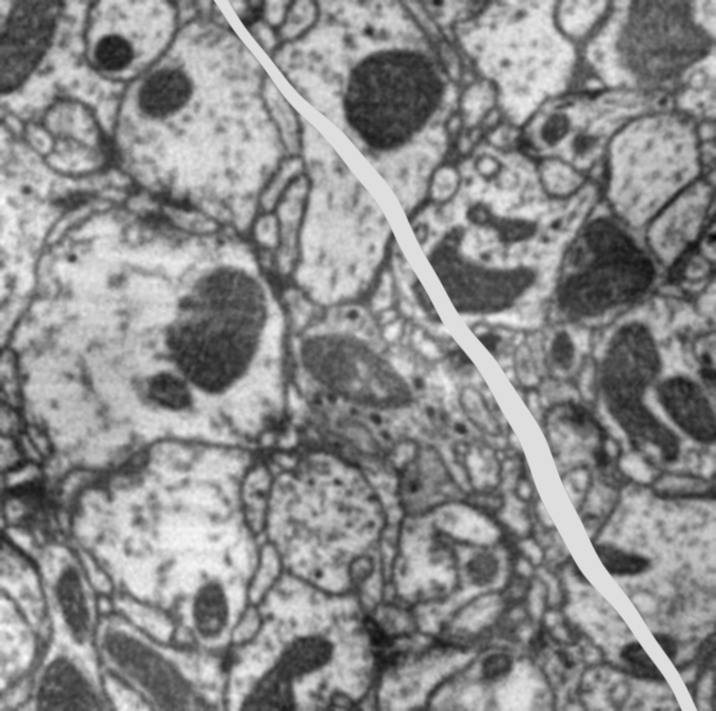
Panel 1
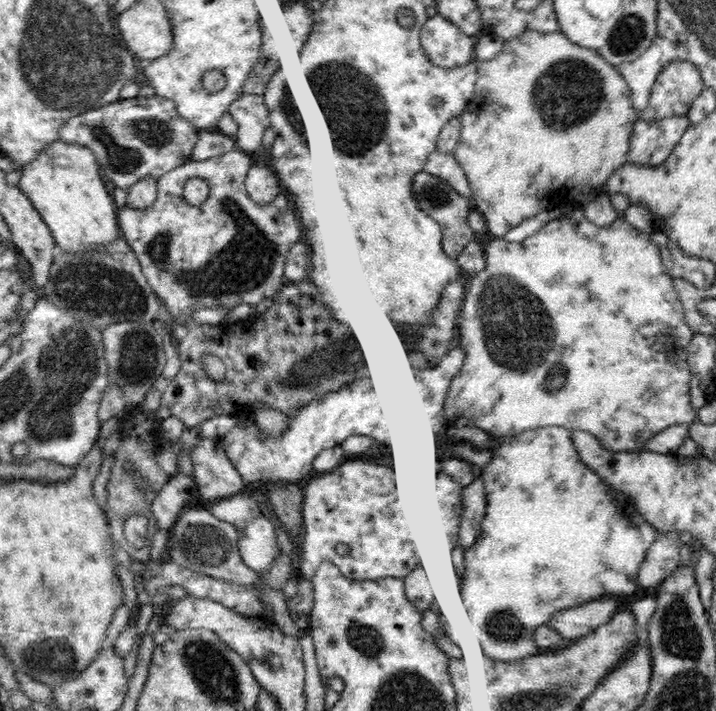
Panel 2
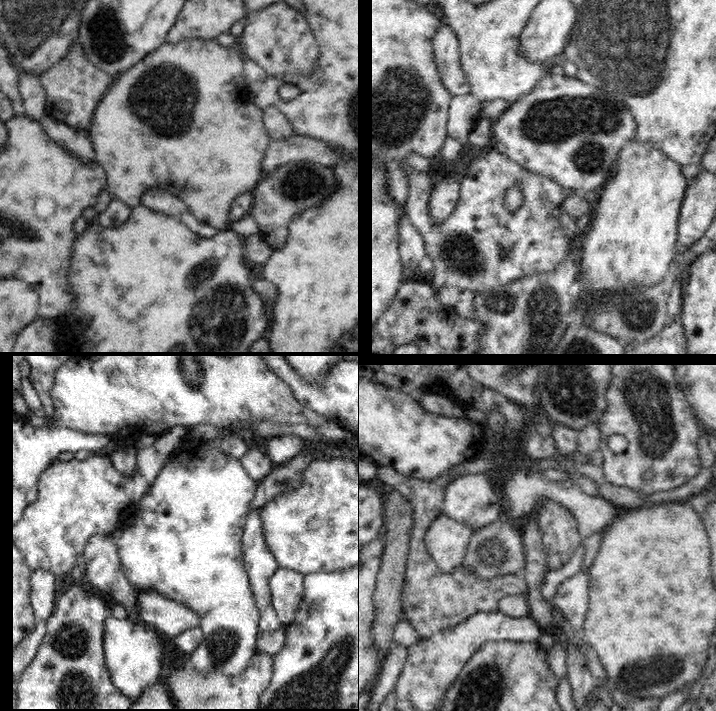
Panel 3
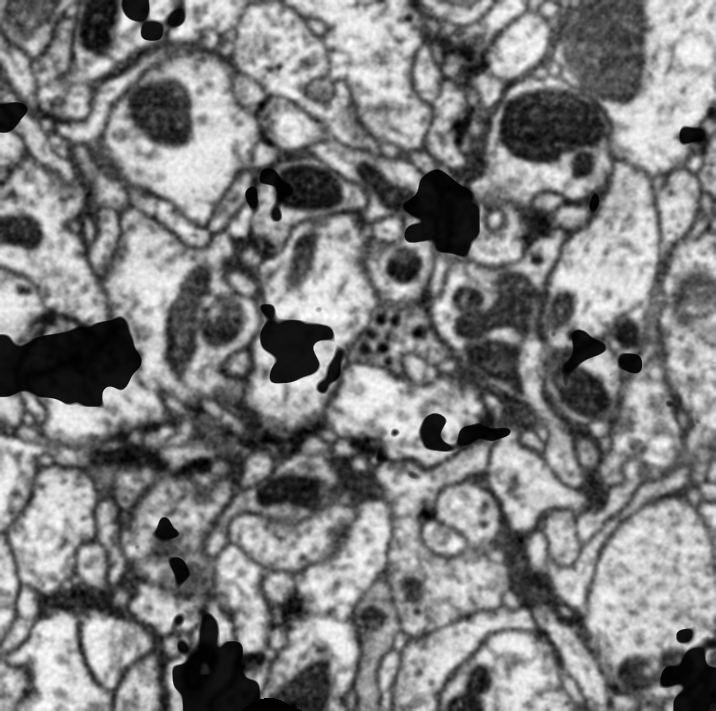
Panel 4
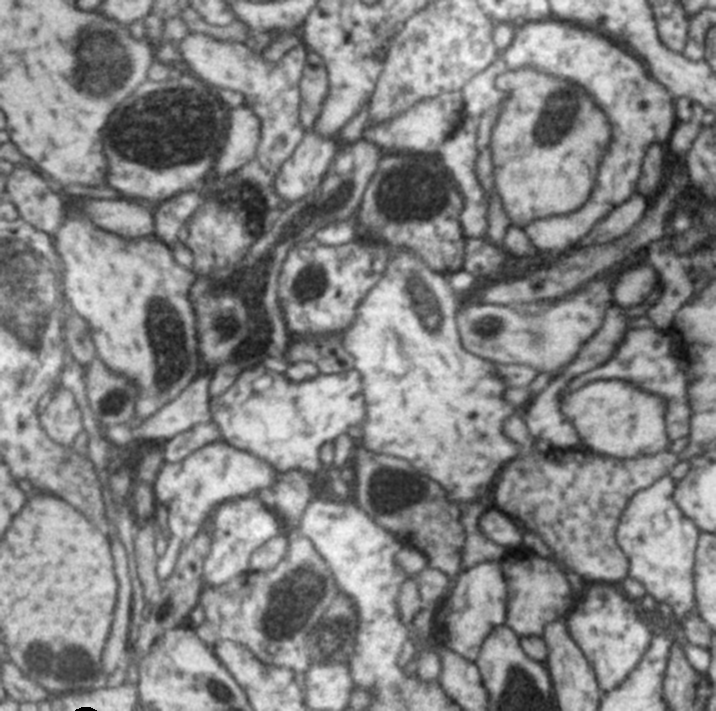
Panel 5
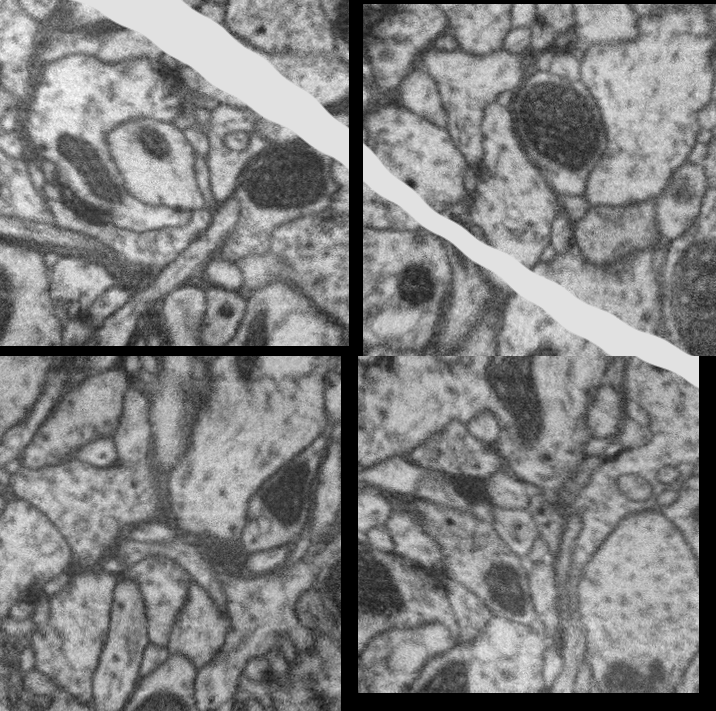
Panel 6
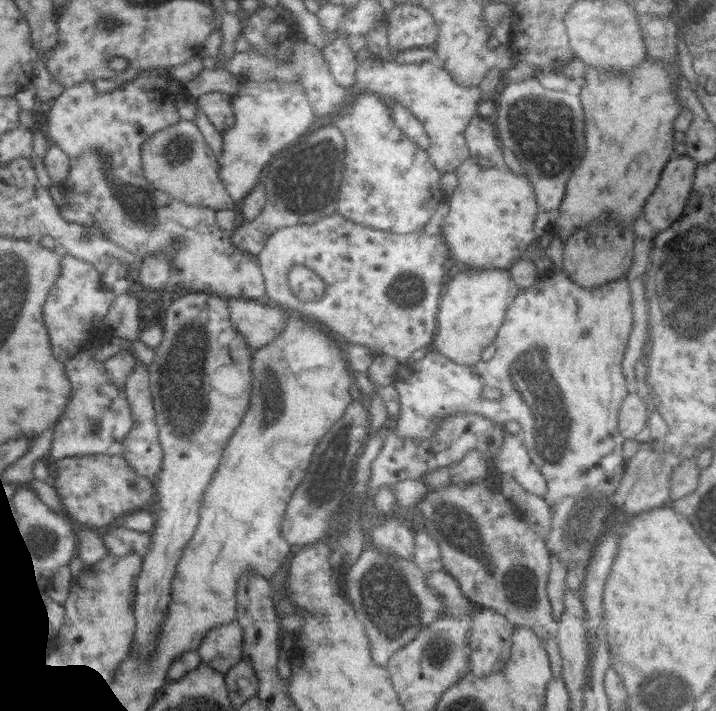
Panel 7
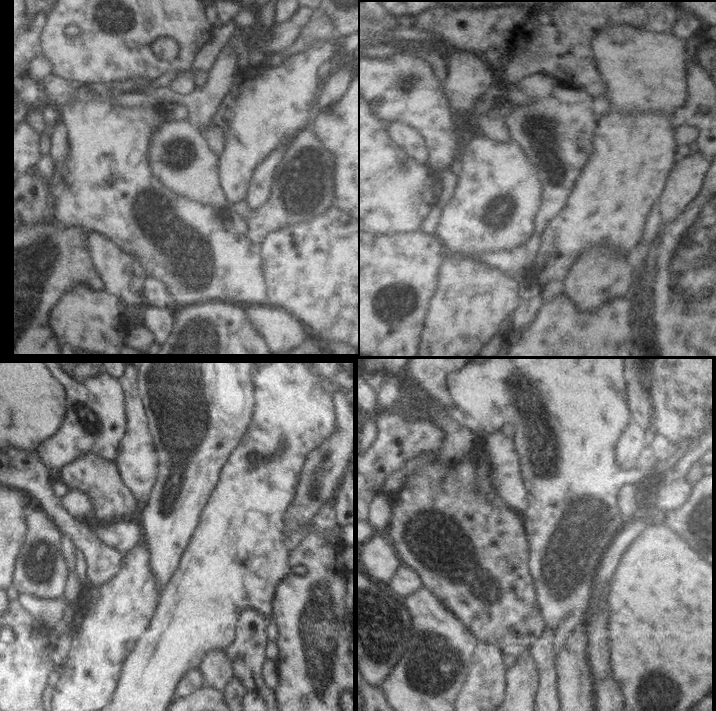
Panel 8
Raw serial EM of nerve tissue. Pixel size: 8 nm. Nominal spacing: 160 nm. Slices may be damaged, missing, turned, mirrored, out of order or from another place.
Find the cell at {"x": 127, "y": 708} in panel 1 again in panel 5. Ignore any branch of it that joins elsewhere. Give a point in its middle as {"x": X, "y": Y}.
{"x": 604, "y": 624}

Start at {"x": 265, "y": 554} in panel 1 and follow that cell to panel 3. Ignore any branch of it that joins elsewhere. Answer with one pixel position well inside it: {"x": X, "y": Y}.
{"x": 287, "y": 586}

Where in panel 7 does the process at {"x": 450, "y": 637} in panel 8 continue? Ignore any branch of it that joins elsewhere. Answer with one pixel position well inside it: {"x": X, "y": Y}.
{"x": 439, "y": 656}

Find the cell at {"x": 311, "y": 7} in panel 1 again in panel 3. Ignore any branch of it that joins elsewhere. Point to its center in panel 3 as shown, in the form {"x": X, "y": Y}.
{"x": 279, "y": 38}

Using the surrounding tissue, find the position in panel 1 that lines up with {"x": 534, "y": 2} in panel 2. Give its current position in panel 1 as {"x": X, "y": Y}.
{"x": 198, "y": 0}

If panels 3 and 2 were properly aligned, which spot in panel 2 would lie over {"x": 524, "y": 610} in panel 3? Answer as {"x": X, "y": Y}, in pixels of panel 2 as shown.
{"x": 175, "y": 600}

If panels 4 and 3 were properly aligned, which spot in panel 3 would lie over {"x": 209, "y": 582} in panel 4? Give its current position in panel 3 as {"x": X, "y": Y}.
{"x": 222, "y": 579}

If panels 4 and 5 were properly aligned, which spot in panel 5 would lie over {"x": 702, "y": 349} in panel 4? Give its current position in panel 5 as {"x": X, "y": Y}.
{"x": 11, "y": 339}

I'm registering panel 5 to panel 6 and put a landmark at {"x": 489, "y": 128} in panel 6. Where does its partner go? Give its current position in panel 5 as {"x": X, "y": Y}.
{"x": 251, "y": 137}

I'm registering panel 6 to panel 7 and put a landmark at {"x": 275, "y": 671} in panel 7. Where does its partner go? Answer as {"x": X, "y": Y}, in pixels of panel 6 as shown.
{"x": 236, "y": 675}

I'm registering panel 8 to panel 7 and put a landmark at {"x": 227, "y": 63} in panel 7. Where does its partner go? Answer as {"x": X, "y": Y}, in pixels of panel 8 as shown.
{"x": 229, "y": 68}

